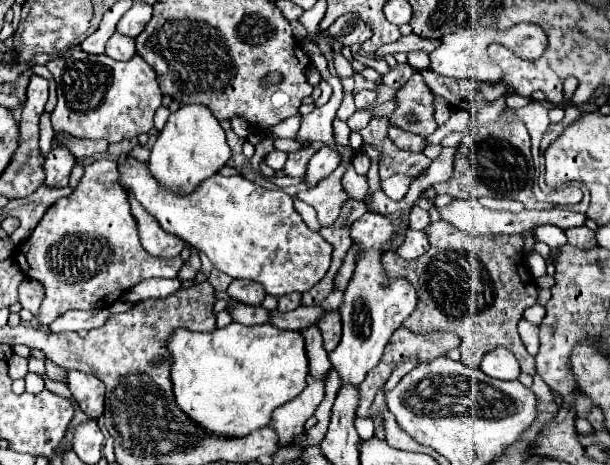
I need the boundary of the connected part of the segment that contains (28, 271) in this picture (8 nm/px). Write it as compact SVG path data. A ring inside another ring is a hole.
M96 160L86 166L86 172L80 180L80 186L68 196L60 198L52 204L52 208L42 216L34 232L16 248L16 262L22 268L24 276L34 278L44 284L46 298L40 310L40 324L48 326L58 316L68 310L92 310L92 308L108 308L112 306L130 286L146 280L146 278L176 278L180 266L184 264L182 258L154 258L144 252L136 222L130 216L130 204L126 190L118 184L118 164L116 160Z

